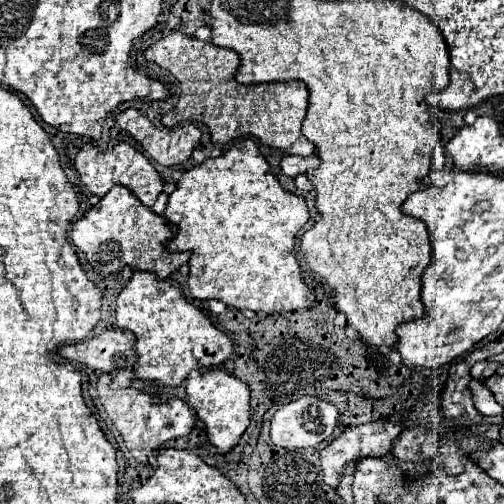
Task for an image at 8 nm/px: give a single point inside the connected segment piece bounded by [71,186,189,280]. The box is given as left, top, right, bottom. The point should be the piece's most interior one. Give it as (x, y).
(118, 231)

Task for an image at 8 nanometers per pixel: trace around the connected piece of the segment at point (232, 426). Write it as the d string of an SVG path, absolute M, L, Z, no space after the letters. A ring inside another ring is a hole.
M225 368L211 370L193 370L185 382L187 402L197 412L197 418L203 420L209 442L217 448L217 452L227 454L237 446L243 432L249 426L249 386L239 378L225 372Z

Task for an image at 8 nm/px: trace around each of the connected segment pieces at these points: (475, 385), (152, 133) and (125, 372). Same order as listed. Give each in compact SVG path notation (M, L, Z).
M471 380L469 388L473 392L473 402L475 402L475 408L477 408L479 414L483 414L483 416L497 416L497 414L501 414L501 406L495 402L491 390L483 382Z
M127 108L117 114L117 124L127 130L155 162L163 166L175 166L185 162L201 138L201 130L193 124L179 130L157 128L135 108Z
M107 330L99 336L87 338L83 342L77 344L69 344L69 346L61 346L57 350L57 354L69 362L79 362L91 370L99 370L99 372L107 372L111 374L111 386L113 388L127 388L133 382L133 366L135 366L135 336L129 330Z

